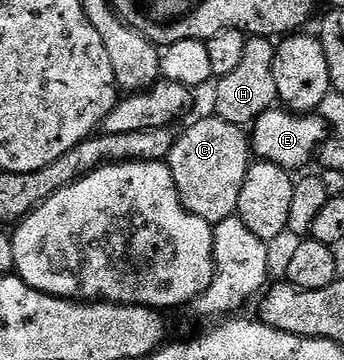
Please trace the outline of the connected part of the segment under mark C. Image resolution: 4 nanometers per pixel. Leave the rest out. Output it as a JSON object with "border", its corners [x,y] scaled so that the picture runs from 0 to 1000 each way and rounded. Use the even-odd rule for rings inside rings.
{"border":[[[608,322],[564,339],[532,372],[506,386],[506,408],[488,442],[500,478],[500,500],[512,500],[512,533],[547,589],[558,600],[581,600],[581,611],[631,622],[683,603],[698,567],[698,522],[709,522],[709,489],[721,489],[721,467],[733,458],[733,394],[718,364],[686,344],[663,344],[645,328]]]}

